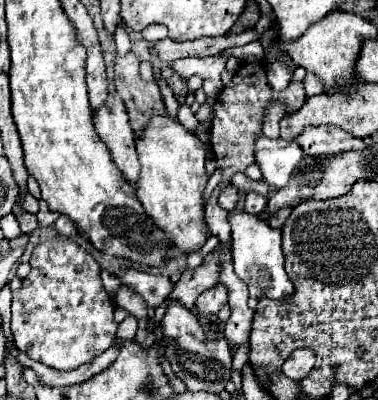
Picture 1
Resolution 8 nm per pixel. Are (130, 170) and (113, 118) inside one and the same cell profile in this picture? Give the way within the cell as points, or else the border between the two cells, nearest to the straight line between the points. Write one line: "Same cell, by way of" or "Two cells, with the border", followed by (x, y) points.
Same cell, by way of (119, 145)

